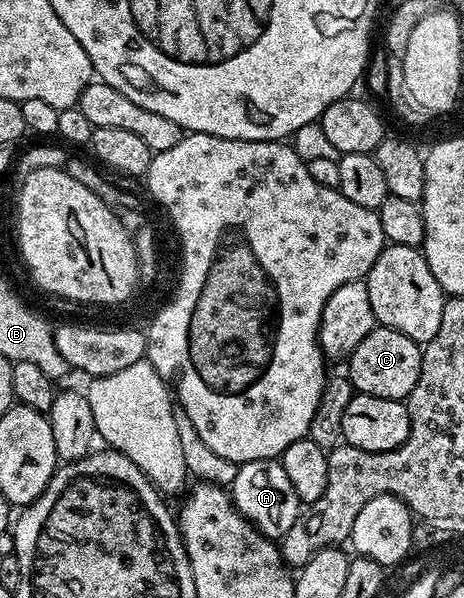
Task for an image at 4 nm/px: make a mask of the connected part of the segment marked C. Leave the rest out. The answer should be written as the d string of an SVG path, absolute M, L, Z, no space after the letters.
M376 325L367 334L365 341L361 341L357 349L353 349L345 371L351 380L352 388L358 394L403 401L413 393L417 377L421 377L422 360L423 347L420 344L405 337L405 333L397 333L397 329Z

